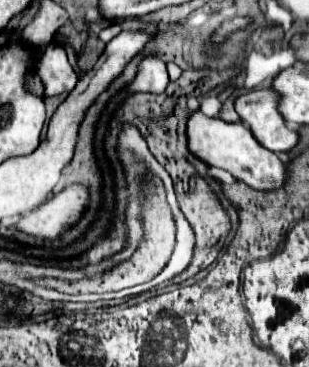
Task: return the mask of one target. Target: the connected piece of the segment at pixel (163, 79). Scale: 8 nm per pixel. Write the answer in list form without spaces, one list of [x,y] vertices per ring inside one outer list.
[[[147,56],[139,64],[139,72],[133,80],[133,84],[127,86],[127,92],[149,92],[149,94],[163,94],[167,90],[169,76],[165,64],[157,56]]]

